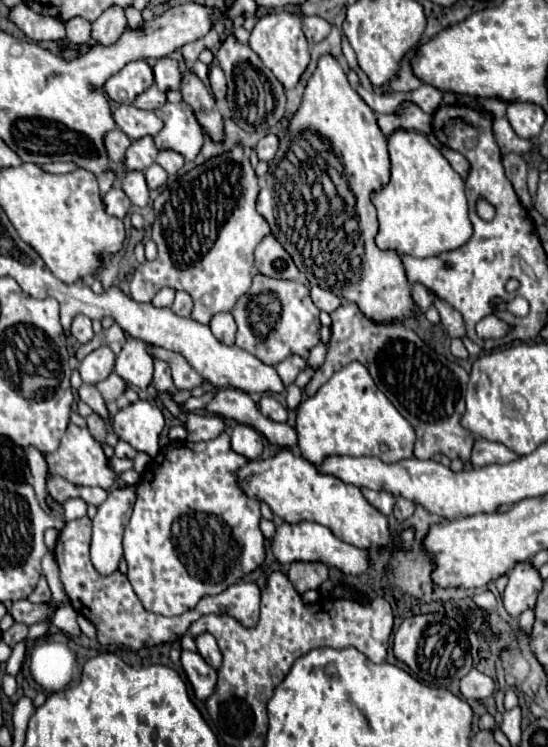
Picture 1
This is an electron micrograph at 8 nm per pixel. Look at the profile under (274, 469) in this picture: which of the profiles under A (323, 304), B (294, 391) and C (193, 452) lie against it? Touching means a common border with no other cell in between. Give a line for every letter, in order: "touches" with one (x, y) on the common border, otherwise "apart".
A: apart
B: apart
C: touches (241, 489)

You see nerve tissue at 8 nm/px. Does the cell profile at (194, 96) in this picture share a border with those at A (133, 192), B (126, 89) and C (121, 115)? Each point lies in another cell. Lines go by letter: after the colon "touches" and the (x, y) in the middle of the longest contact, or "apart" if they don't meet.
A: apart
B: apart
C: apart

